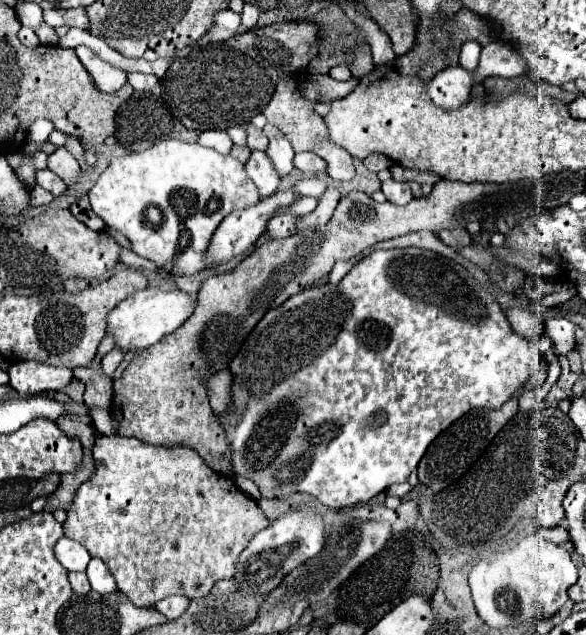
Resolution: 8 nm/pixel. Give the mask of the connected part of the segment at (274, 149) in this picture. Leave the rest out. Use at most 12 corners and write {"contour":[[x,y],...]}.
{"contour":[[283,135],[269,139],[267,157],[281,177],[293,169],[291,143]]}

